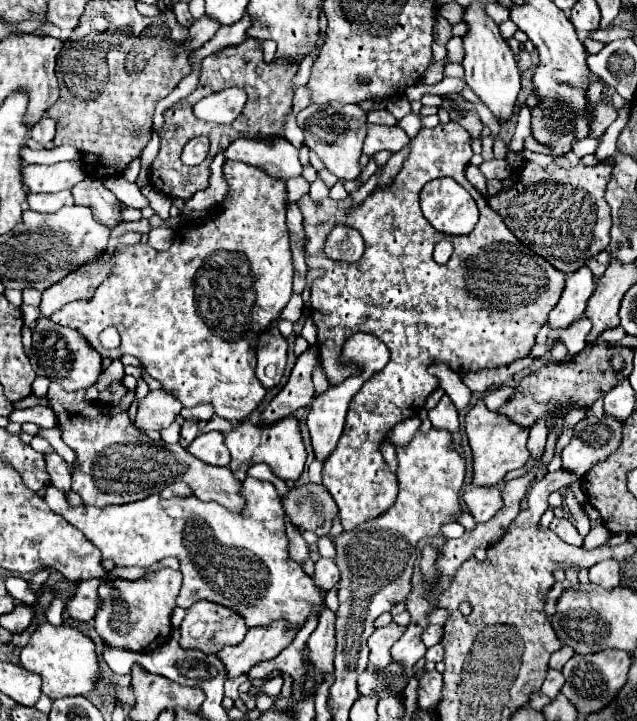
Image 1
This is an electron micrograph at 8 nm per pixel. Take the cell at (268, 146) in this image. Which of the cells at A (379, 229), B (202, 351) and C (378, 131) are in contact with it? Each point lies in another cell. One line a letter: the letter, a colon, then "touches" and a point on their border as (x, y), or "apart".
A: apart
B: touches (256, 167)
C: apart

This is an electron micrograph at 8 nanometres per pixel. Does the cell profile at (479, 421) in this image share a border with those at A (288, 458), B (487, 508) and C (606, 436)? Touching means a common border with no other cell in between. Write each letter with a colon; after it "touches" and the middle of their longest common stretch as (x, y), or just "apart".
A: apart
B: touches (485, 485)
C: apart

